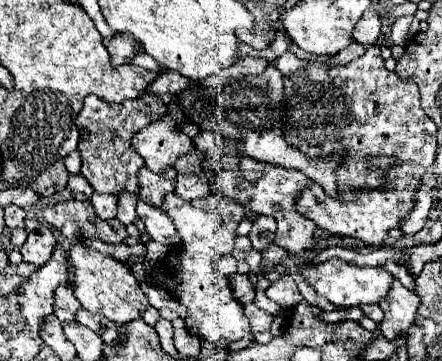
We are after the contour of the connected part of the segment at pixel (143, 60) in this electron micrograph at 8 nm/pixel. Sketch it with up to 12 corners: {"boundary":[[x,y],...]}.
{"boundary":[[144,50],[134,54],[132,64],[160,72],[156,60],[152,60]]}

